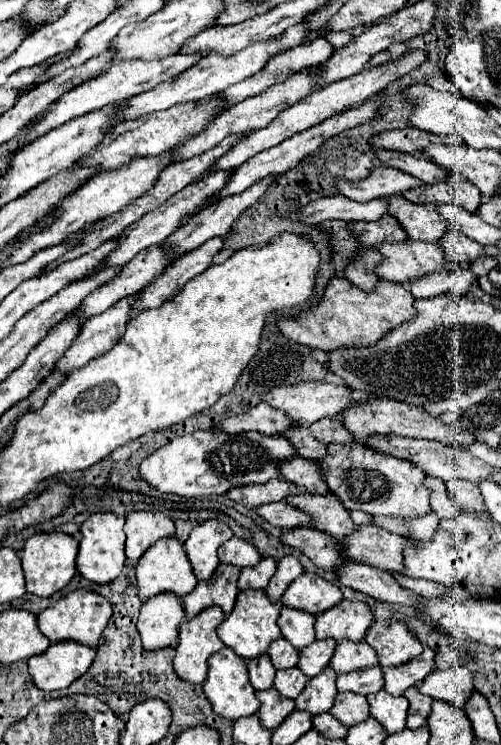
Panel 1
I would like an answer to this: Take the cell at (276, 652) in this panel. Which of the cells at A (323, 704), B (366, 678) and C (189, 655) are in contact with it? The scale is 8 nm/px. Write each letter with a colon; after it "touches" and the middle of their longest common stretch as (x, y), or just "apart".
A: apart
B: apart
C: apart

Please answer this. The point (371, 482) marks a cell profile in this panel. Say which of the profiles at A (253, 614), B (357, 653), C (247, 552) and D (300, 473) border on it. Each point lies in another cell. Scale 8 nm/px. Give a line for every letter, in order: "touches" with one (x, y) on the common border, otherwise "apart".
A: apart
B: apart
C: apart
D: touches (324, 477)

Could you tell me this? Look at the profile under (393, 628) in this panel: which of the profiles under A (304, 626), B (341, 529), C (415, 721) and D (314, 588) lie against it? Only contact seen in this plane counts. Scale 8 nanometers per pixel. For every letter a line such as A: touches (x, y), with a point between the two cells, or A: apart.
A: apart
B: apart
C: apart
D: apart

